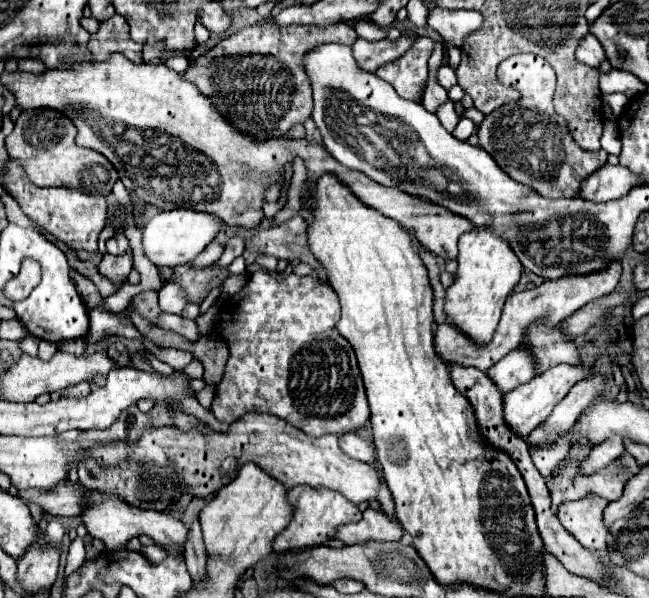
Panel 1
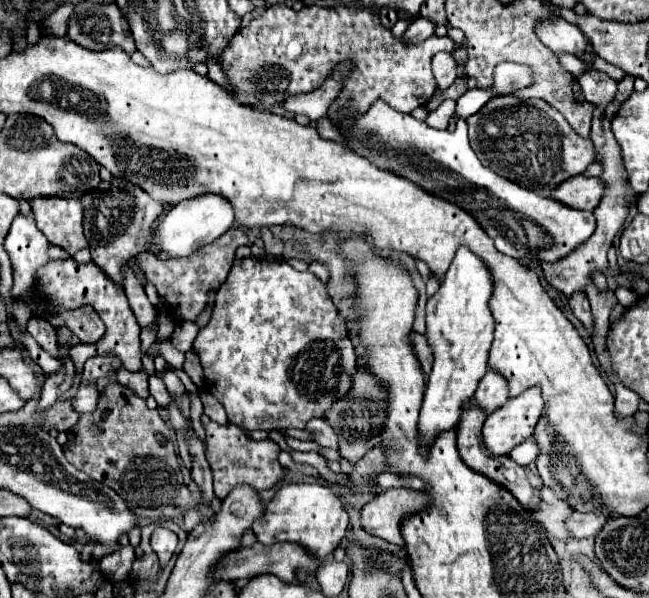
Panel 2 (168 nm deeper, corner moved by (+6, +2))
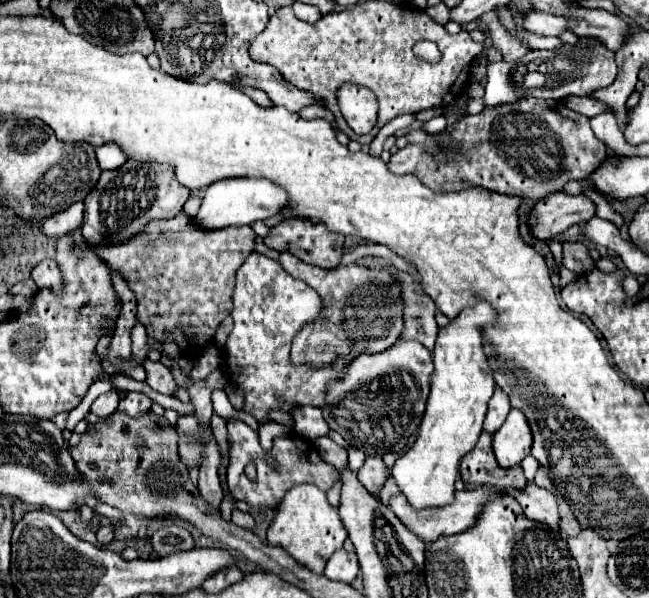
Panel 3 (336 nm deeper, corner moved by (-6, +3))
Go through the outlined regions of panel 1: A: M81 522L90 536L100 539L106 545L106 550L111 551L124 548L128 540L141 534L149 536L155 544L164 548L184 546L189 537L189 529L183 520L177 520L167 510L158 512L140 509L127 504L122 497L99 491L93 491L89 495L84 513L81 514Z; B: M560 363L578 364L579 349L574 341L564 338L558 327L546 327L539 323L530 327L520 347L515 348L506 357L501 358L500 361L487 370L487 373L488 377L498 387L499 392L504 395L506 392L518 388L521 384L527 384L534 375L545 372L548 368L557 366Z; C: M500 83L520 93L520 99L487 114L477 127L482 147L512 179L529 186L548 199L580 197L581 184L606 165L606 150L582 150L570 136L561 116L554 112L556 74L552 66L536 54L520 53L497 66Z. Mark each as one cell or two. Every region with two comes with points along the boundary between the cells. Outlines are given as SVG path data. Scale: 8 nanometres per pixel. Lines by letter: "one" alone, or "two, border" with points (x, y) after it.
A: one
B: two, border (522, 345), (527, 344), (531, 348), (535, 360), (535, 374)
C: one

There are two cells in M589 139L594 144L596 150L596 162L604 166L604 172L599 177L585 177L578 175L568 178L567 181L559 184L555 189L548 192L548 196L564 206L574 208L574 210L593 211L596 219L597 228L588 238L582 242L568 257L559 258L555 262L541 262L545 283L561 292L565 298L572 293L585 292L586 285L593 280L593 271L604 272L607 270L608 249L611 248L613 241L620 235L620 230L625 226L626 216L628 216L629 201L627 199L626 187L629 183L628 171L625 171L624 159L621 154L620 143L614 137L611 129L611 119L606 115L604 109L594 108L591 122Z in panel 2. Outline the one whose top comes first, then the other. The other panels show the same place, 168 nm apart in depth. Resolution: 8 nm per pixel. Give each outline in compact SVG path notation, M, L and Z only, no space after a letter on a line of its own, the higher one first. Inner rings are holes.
M594 108L589 139L594 144L596 150L596 162L604 166L604 172L599 177L607 183L607 191L603 193L601 202L593 211L597 228L594 234L588 238L588 241L578 245L571 254L568 254L568 257L559 258L559 261L555 262L541 262L545 283L561 292L565 298L571 296L572 293L585 292L586 285L593 280L591 278L593 271L604 272L607 270L609 266L606 256L609 251L608 249L611 248L610 246L613 241L620 235L620 230L624 228L624 221L629 213L630 203L626 194L629 174L628 171L625 171L620 143L614 137L611 129L611 119L606 115L604 109Z
M578 175L568 178L555 189L548 192L548 196L564 206L574 210L594 211L607 191L607 183L600 177L585 177Z

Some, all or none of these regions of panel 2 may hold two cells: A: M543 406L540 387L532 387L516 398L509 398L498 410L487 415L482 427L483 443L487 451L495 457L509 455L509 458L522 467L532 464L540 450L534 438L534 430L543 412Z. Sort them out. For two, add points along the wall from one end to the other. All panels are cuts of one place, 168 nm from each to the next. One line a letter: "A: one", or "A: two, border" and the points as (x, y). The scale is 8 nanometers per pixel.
A: two, border (533, 435), (520, 442), (509, 455)

